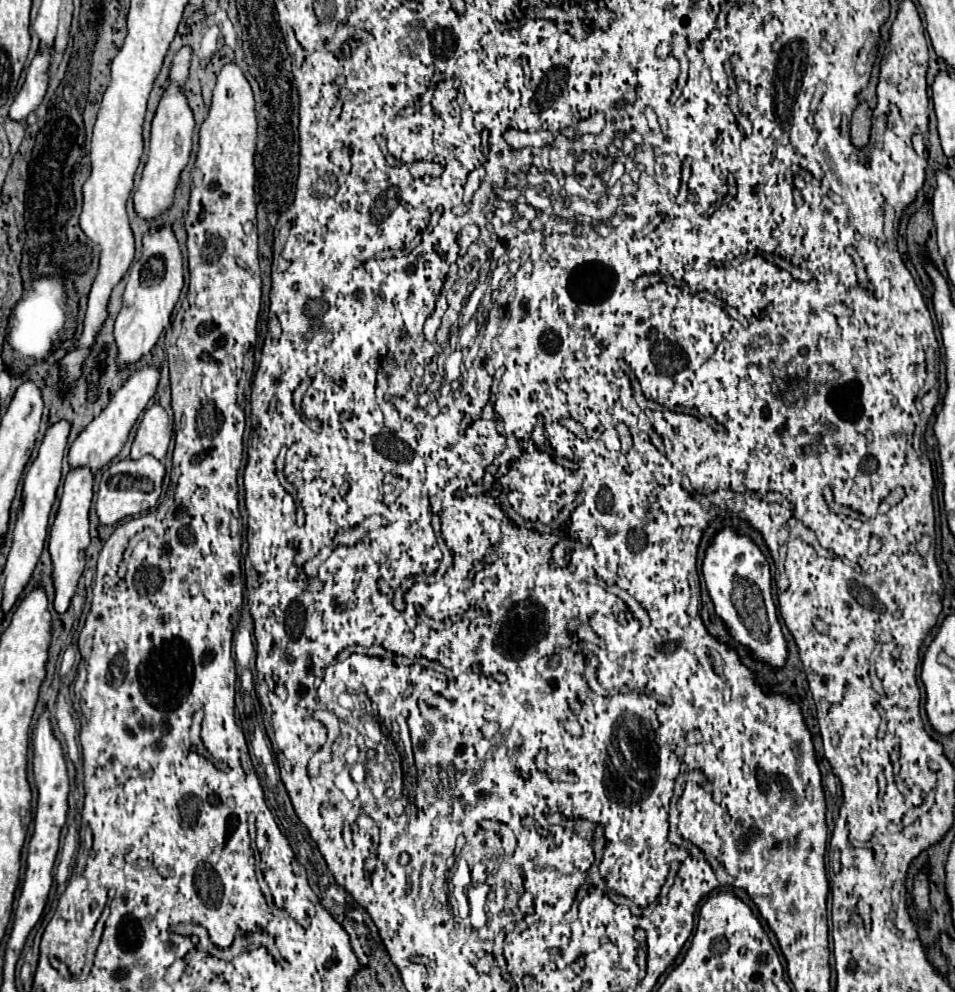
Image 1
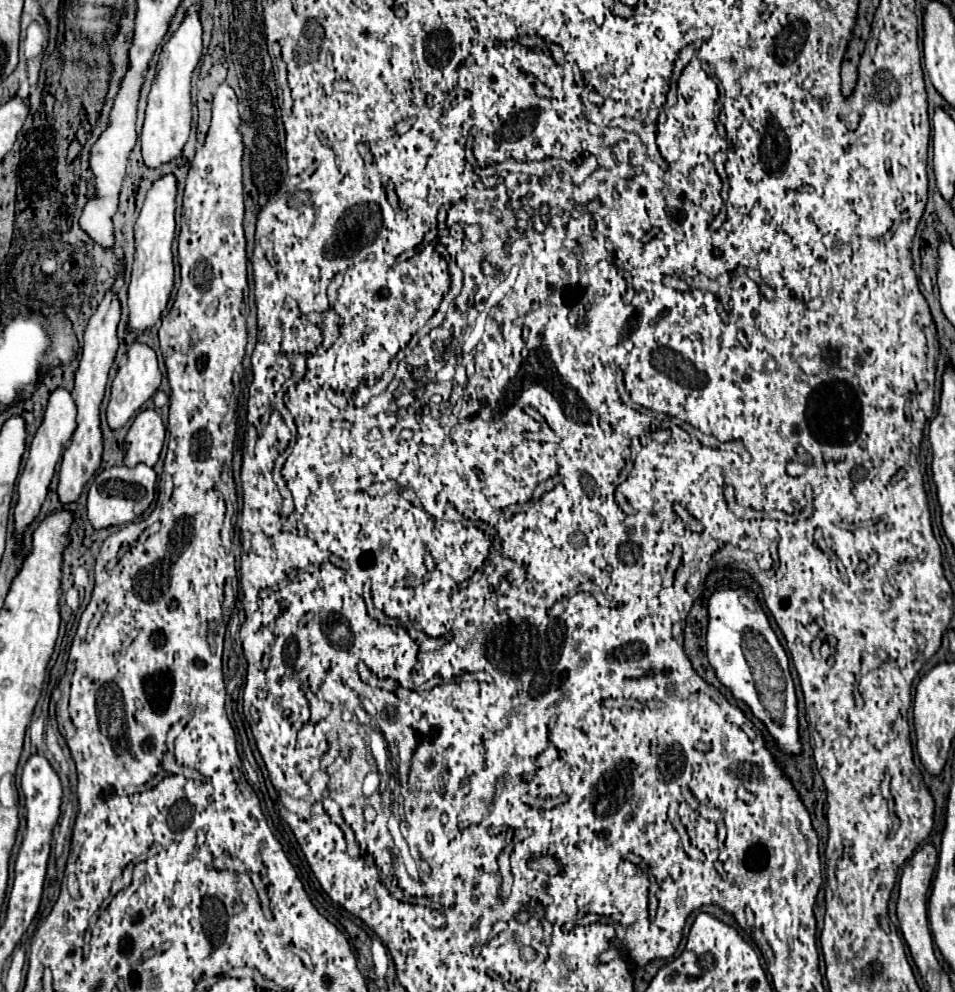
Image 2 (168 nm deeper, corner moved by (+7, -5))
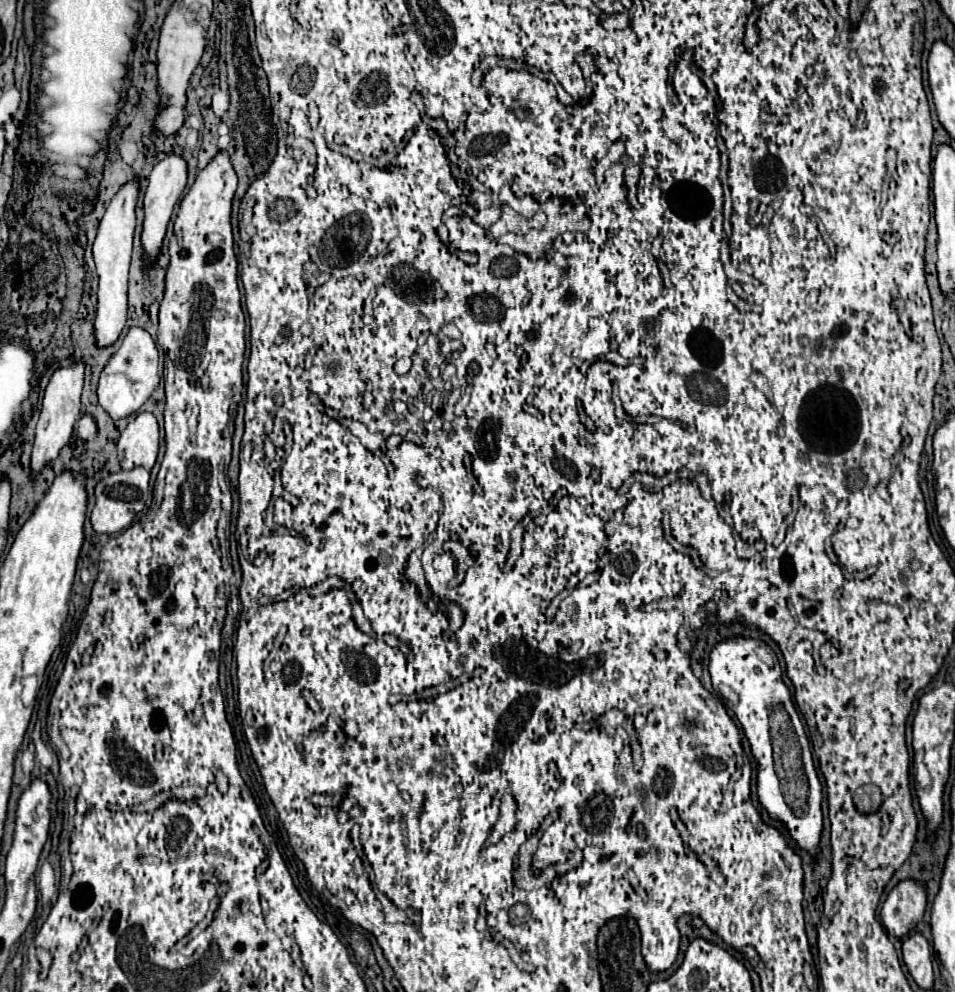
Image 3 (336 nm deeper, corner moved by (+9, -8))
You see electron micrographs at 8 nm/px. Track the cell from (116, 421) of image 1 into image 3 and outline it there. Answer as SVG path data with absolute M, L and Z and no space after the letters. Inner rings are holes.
M130 328L122 346L116 354L110 356L106 362L100 380L98 380L98 402L100 406L114 418L128 418L130 414L138 412L140 406L150 398L154 388L158 386L158 350L152 336L144 328Z

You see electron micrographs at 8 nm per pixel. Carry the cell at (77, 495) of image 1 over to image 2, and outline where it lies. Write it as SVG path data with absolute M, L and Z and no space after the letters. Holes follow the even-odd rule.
M122 271L118 273L118 281L112 287L112 291L102 299L100 307L92 315L86 333L84 333L84 343L82 343L82 359L80 367L76 371L76 381L74 381L74 403L78 407L78 427L70 439L68 449L64 451L60 473L58 473L58 499L62 505L70 505L78 501L84 485L88 479L96 473L100 465L100 455L102 455L102 433L100 433L100 403L104 397L104 389L108 383L108 371L112 367L116 349L118 349L118 337L116 337L116 327L120 321L120 303L116 299L116 291L122 287Z

